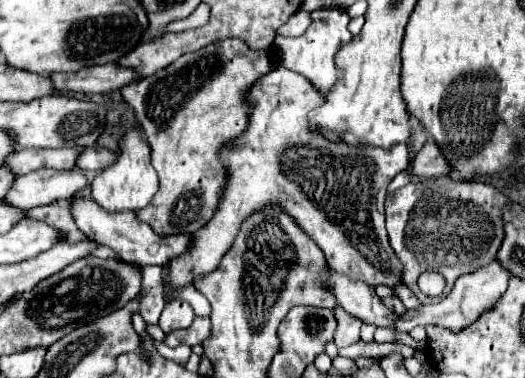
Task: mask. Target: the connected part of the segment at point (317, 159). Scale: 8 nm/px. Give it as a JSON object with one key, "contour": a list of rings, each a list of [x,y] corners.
{"contour":[[[274,67],[266,73],[266,77],[260,77],[250,93],[250,123],[248,129],[240,137],[234,139],[232,145],[224,147],[220,157],[226,165],[226,189],[222,193],[222,201],[214,213],[214,217],[208,221],[206,227],[198,229],[194,233],[194,249],[186,253],[186,257],[178,257],[178,261],[170,261],[170,287],[164,287],[164,295],[172,289],[190,285],[194,275],[210,273],[218,267],[224,253],[234,243],[240,223],[254,213],[256,209],[262,209],[262,205],[278,203],[282,205],[296,221],[298,225],[316,241],[316,245],[324,251],[328,265],[354,279],[362,279],[368,285],[400,285],[402,283],[402,263],[398,261],[396,253],[390,249],[386,227],[384,227],[384,199],[386,199],[386,187],[388,183],[410,165],[408,147],[406,145],[394,145],[390,151],[376,149],[376,147],[360,147],[354,149],[344,143],[330,143],[322,135],[310,131],[308,127],[308,111],[322,105],[324,95],[318,93],[308,79],[302,75],[286,69],[286,67]]]}

